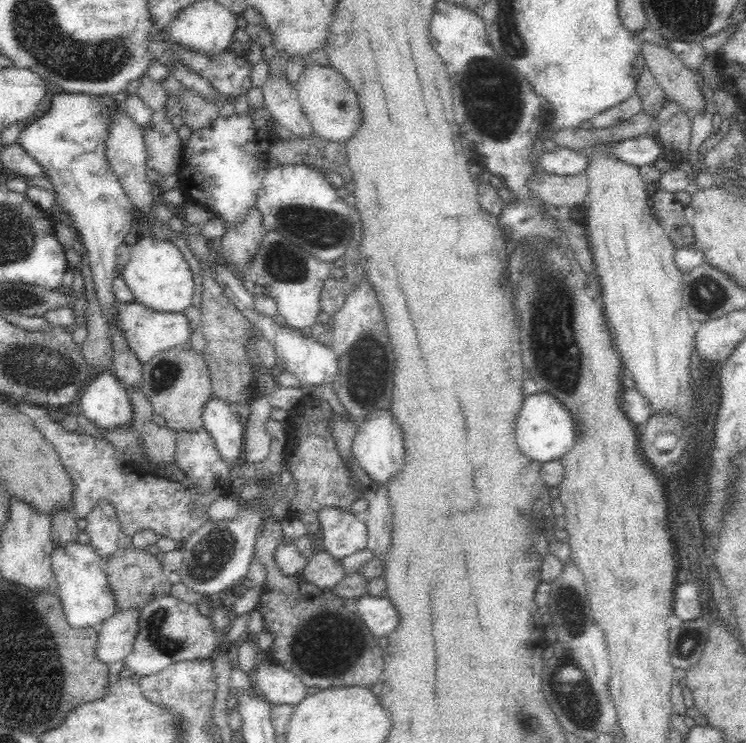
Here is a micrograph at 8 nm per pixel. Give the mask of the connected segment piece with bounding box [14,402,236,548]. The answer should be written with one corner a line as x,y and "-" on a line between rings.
14,403
20,412
30,417
34,426
44,435
44,438
55,448
60,462
64,465
64,470
68,473
68,478
72,479
72,512
76,519
84,519
85,516
100,502
110,503
116,518
120,521
121,534
133,537
134,534
151,530
160,536
166,536
176,541
178,548
184,545
185,540
195,533
200,527
203,527
212,517
208,514
208,508
211,507
213,500
218,500
220,496
235,492
232,486
232,474
236,467
234,462
228,462
219,454
219,451
212,440
212,437
202,428
194,432
178,431
174,438
176,443
176,453
170,464
155,464
148,448
145,448
143,439
138,438
138,445
143,448
146,461
127,460
136,462
142,472
125,472
123,470
123,459
125,452
116,448
106,439
90,435
76,434
75,431
66,430
60,422
55,421
47,414
47,408
31,403

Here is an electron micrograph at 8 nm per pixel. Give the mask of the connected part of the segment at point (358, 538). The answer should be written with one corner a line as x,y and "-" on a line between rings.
334,507
318,512
324,551
336,559
367,548
367,524
364,518

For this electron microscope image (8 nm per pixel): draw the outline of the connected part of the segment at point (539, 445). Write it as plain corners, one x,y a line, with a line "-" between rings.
538,391
523,400
516,417
515,435
517,446
525,457
541,463
561,459
576,448
578,433
571,412
553,394

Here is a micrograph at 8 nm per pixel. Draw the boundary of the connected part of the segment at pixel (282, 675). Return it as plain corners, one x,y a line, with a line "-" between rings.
265,661
253,674
263,698
272,705
300,703
307,697
307,687
292,673
273,661

